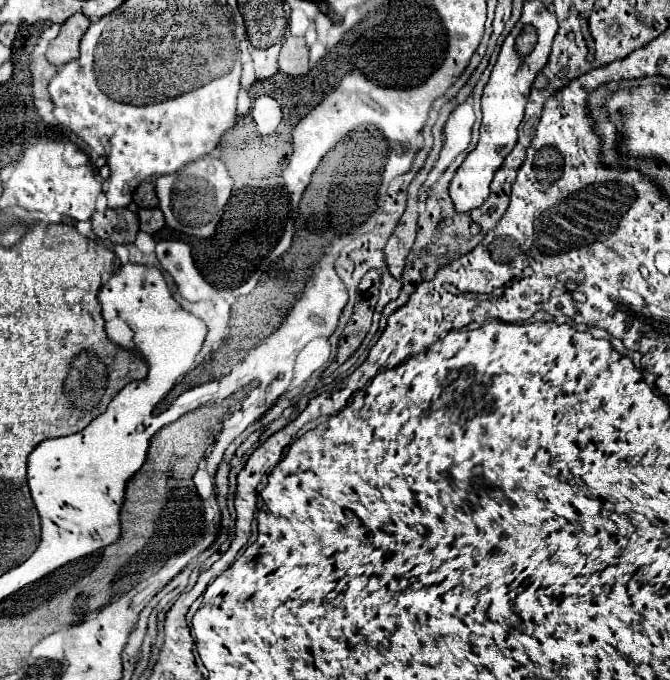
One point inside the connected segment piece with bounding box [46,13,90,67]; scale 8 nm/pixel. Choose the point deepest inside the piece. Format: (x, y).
(64, 48)

